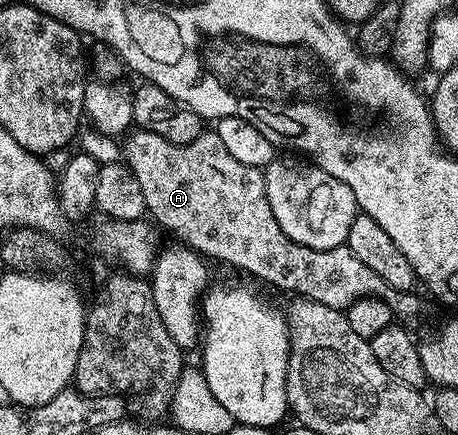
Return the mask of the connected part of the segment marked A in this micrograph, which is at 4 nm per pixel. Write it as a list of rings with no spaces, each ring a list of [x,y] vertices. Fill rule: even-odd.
[[[135,128],[126,135],[125,141],[125,165],[131,169],[133,176],[137,176],[137,184],[141,184],[141,196],[145,196],[147,214],[155,217],[169,233],[176,234],[180,243],[202,254],[204,259],[217,258],[221,262],[228,262],[279,290],[292,290],[292,295],[325,304],[334,310],[346,311],[359,298],[385,300],[395,316],[415,314],[422,308],[423,302],[415,292],[394,290],[385,284],[385,280],[381,280],[381,276],[377,276],[377,272],[373,272],[365,260],[357,260],[357,256],[353,256],[345,244],[328,250],[314,250],[289,240],[289,236],[281,232],[281,224],[277,224],[273,208],[269,208],[263,170],[241,164],[241,160],[229,156],[225,144],[221,144],[221,136],[214,132],[204,132],[189,144],[173,144],[157,136],[157,132]]]

